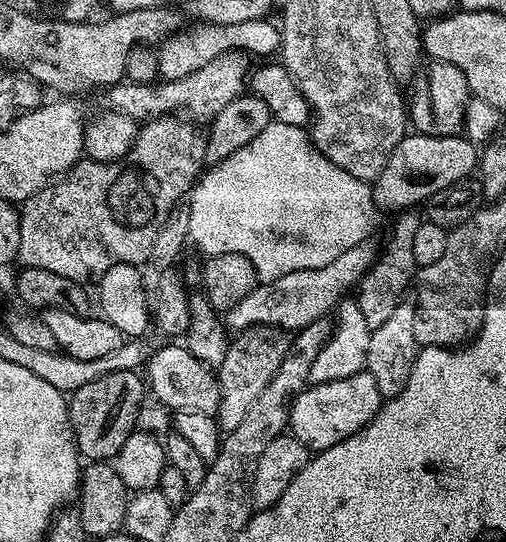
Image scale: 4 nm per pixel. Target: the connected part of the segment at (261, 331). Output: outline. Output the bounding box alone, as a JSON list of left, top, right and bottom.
[215,328,290,434]

